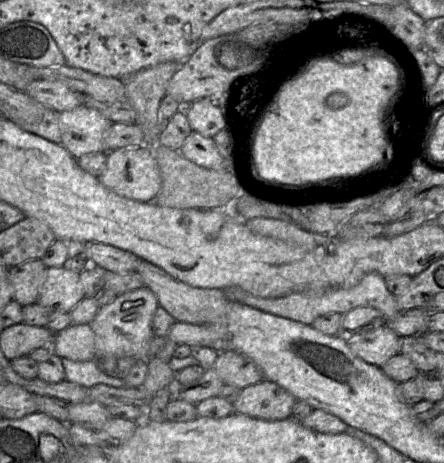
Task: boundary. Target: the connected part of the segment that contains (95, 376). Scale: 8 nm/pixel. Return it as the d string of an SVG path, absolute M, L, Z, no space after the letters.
M62 358L65 370L65 379L81 386L91 388L97 384L104 384L112 387L126 387L124 379L111 377L103 372L98 360L73 361Z

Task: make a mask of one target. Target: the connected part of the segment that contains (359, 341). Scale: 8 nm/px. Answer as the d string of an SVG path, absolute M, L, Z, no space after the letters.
M388 324L354 336L347 343L362 360L381 367L400 352L401 337Z

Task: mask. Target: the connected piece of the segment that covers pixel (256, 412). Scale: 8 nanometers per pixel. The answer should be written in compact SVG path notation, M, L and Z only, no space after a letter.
M263 379L243 388L233 406L236 413L275 421L292 417L296 402L297 399L286 389Z

